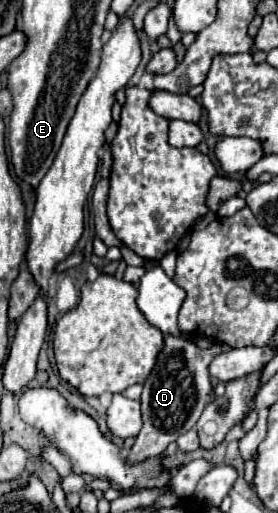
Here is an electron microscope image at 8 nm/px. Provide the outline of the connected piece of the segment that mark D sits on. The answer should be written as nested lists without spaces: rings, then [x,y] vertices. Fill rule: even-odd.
[[[165,333],[163,335],[163,349],[157,355],[157,363],[153,371],[149,373],[147,381],[143,383],[143,395],[141,395],[141,417],[143,417],[143,429],[135,437],[135,445],[129,449],[125,461],[127,465],[143,463],[149,457],[155,457],[167,449],[171,441],[175,441],[181,433],[189,431],[195,423],[205,405],[209,403],[211,393],[211,375],[209,375],[209,363],[213,355],[225,351],[227,345],[215,345],[211,349],[199,349],[195,343]]]

